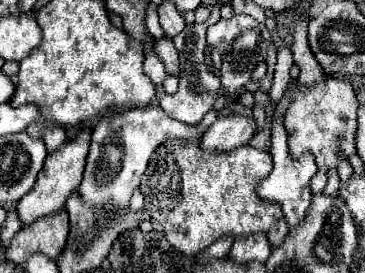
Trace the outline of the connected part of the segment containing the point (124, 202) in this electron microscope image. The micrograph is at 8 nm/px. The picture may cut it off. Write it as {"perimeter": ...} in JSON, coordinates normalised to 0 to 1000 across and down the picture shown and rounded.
{"perimeter":[[[433,388],[345,403],[345,410],[323,410],[323,418],[279,432],[263,454],[263,469],[252,476],[247,557],[241,557],[241,579],[236,579],[236,615],[230,615],[230,637],[225,637],[225,667],[214,681],[219,725],[236,747],[263,755],[263,762],[301,747],[323,769],[351,769],[356,762],[356,718],[378,689],[378,674],[389,659],[389,637],[400,630],[405,586],[422,564],[422,549],[455,505],[526,513],[526,505],[559,491],[564,469],[592,447],[592,432],[597,432],[597,410],[581,403],[581,410],[570,410],[570,425],[553,432],[548,454],[515,462],[504,447],[471,440]]]}

